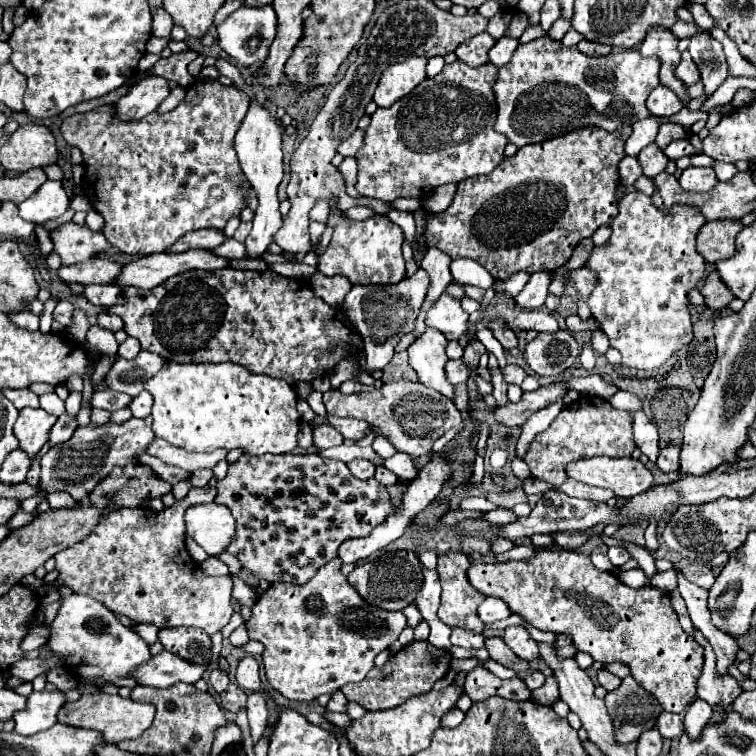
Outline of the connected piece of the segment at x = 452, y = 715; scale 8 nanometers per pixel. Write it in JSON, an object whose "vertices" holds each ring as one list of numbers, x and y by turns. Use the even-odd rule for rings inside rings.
{"vertices":[[452,708,452,710,442,718,442,726,444,726,444,728,456,728,462,720,464,720,464,712,462,712,460,708]]}

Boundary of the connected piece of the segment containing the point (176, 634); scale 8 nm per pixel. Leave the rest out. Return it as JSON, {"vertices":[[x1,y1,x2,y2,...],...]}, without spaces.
{"vertices":[[162,628,158,640,164,650,192,664,204,664,212,648,212,638,200,628]]}

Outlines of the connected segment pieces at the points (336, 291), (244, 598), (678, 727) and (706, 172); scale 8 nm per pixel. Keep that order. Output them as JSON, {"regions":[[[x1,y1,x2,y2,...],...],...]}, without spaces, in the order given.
{"regions":[[[314,272,312,274,312,290,330,306,340,306,344,302,346,292,352,288,352,284,344,278,344,276,336,276,336,278,328,278,322,272]],[[233,577,233,588,232,596,235,598,241,605,246,605,250,608,256,603,257,594,248,586,243,580]],[[662,712,658,716,658,722,656,722,656,728,658,732,662,734,662,738,680,738,680,734,684,732,684,718,682,714,670,714,670,712]],[[688,166,682,176,680,176,680,186,688,192,706,192,710,190,718,180,712,168,696,168,696,166]]]}

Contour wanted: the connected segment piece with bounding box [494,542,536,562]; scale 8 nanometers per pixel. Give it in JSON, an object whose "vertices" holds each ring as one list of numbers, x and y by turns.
{"vertices":[[516,544,512,550,504,552,504,554,494,554,498,562,506,562,506,560,522,560,522,558,530,558,536,550,532,546,524,546,524,544]]}

